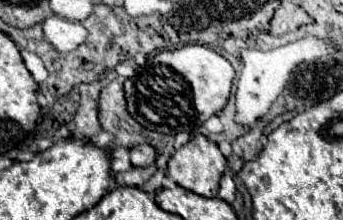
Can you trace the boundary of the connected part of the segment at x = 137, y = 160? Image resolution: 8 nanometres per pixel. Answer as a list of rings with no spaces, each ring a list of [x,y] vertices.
[[[136,145],[130,149],[130,161],[134,167],[148,167],[148,165],[154,165],[156,163],[156,149],[152,145]]]

